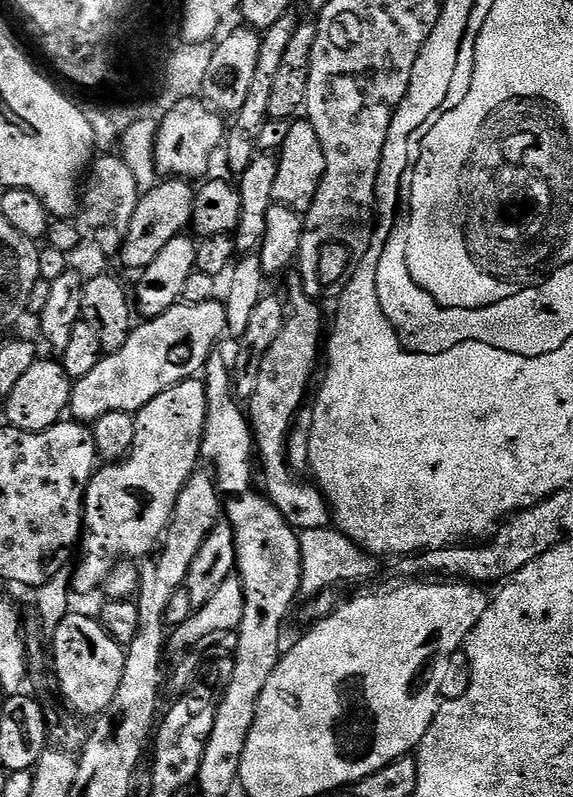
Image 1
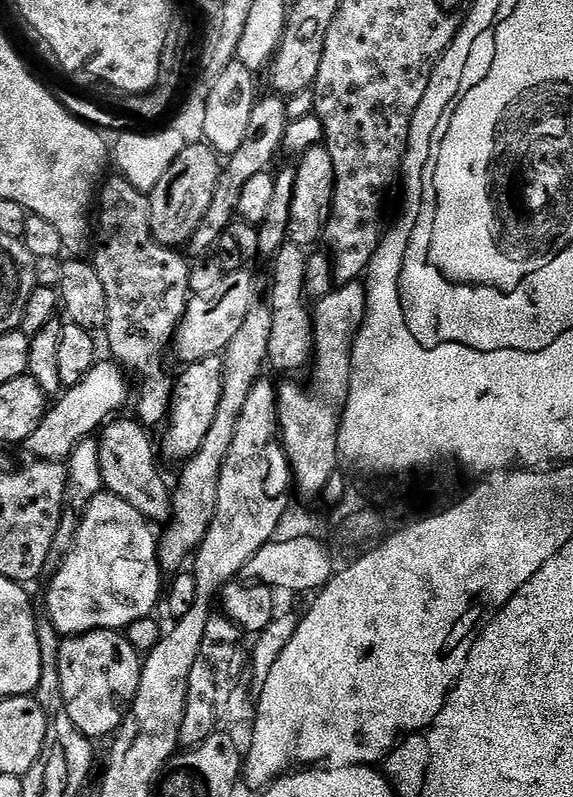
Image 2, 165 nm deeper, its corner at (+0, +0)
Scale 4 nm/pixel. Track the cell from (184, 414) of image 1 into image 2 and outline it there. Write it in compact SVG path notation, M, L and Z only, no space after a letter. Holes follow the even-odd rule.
M223 355L202 358L187 365L183 369L185 372L178 376L172 394L172 408L166 421L168 433L164 436L164 452L170 459L188 461L205 441L218 404L222 401L223 362Z

